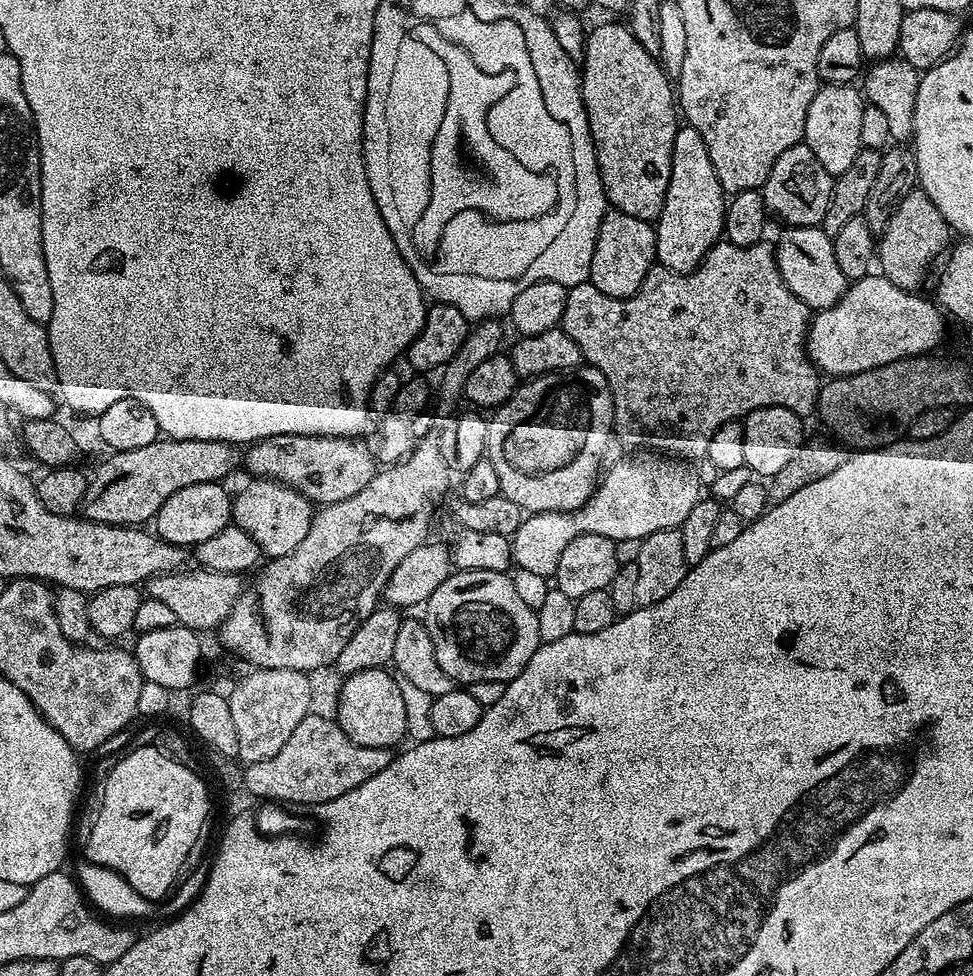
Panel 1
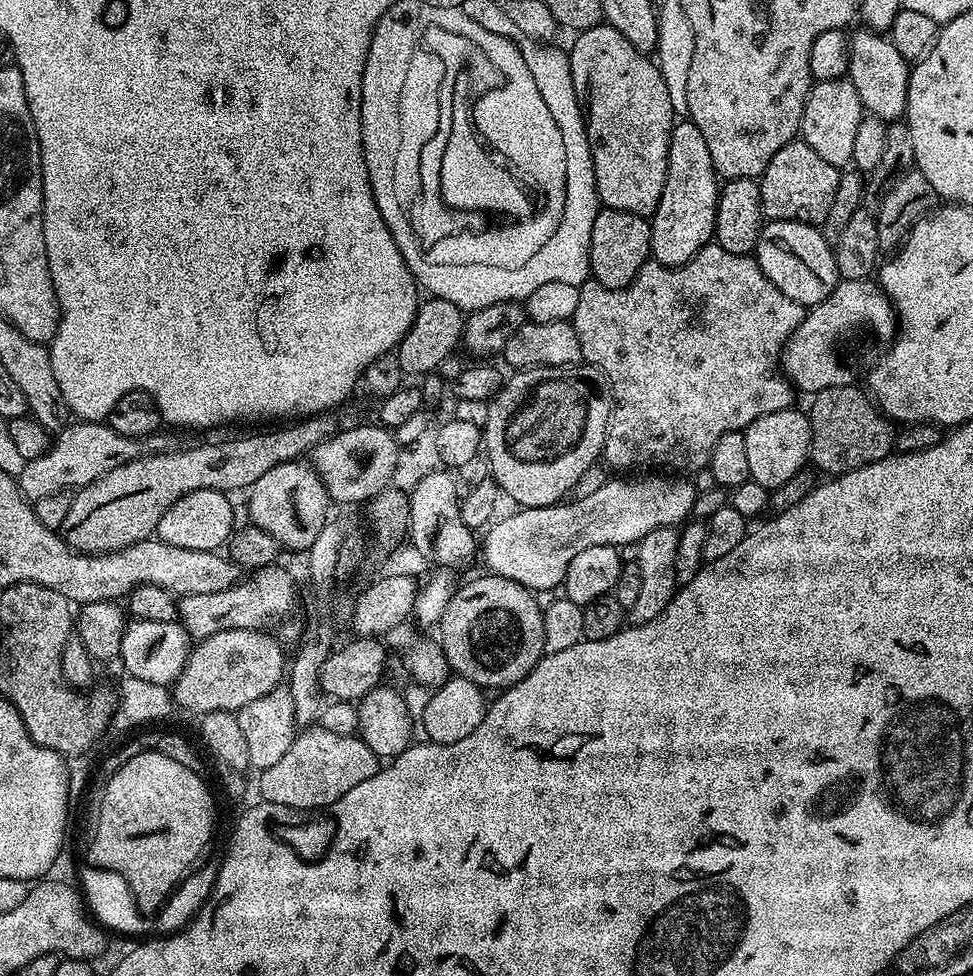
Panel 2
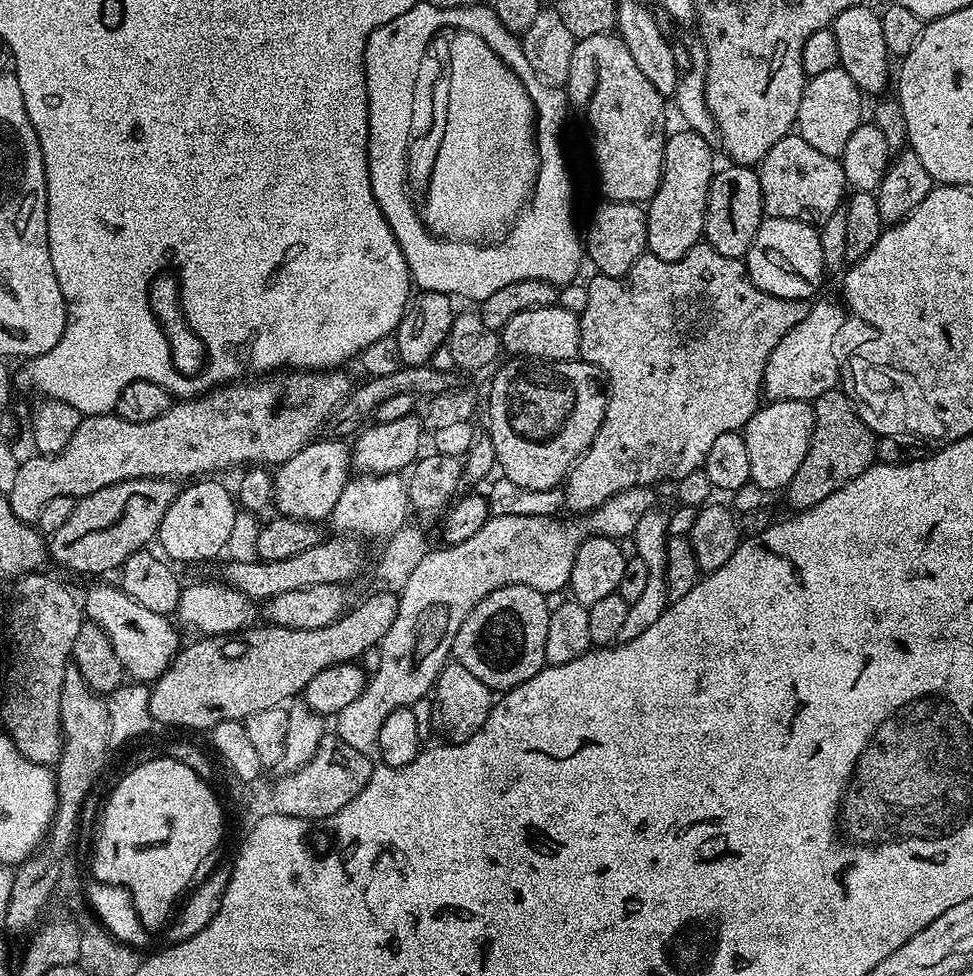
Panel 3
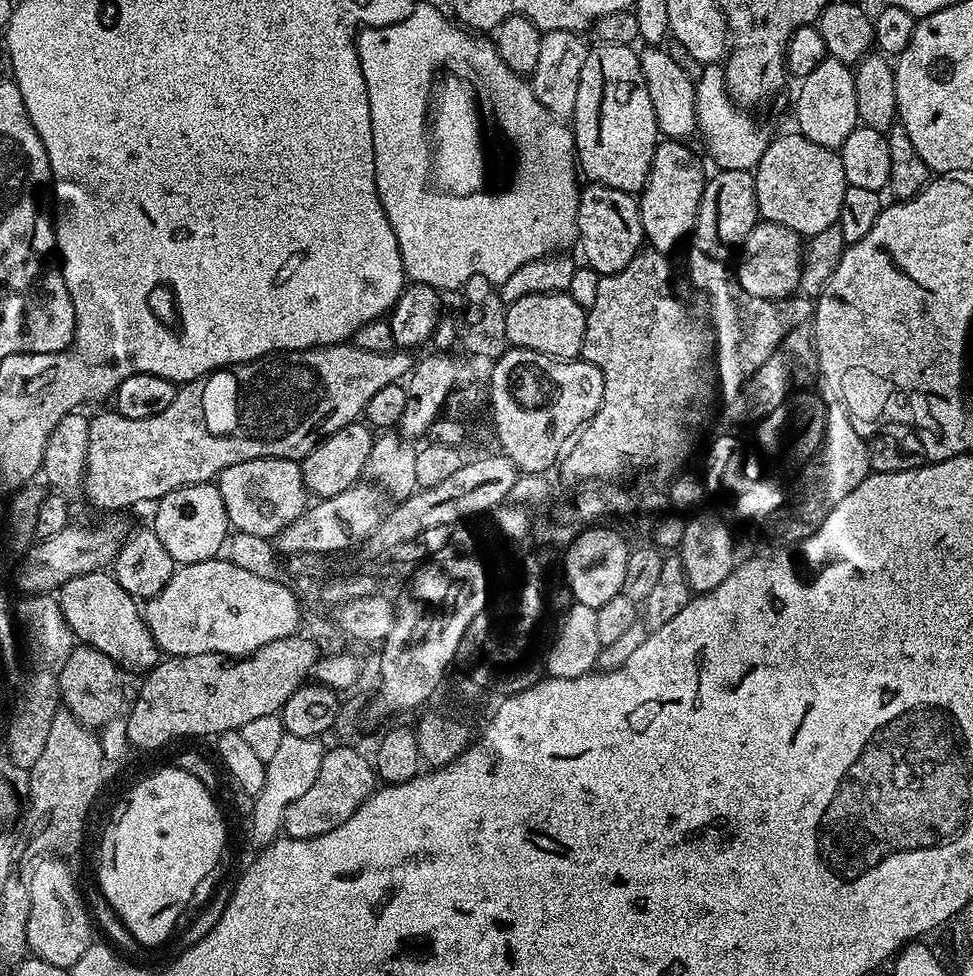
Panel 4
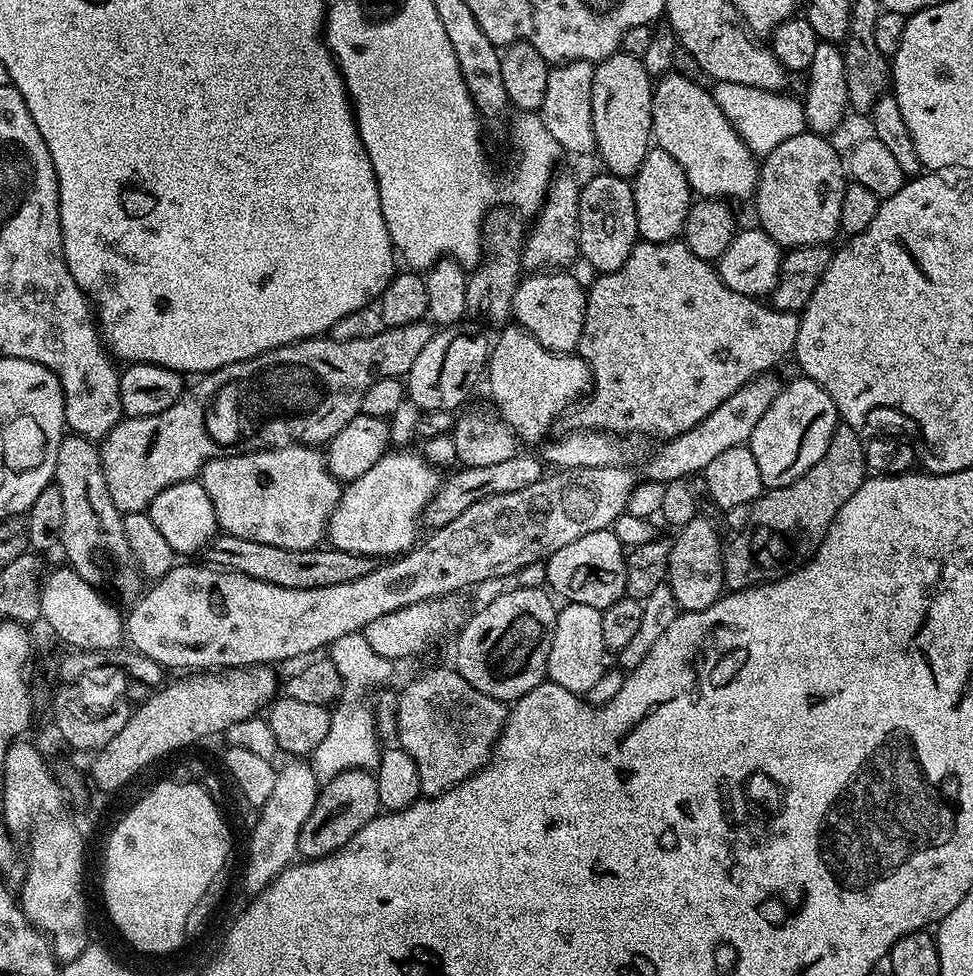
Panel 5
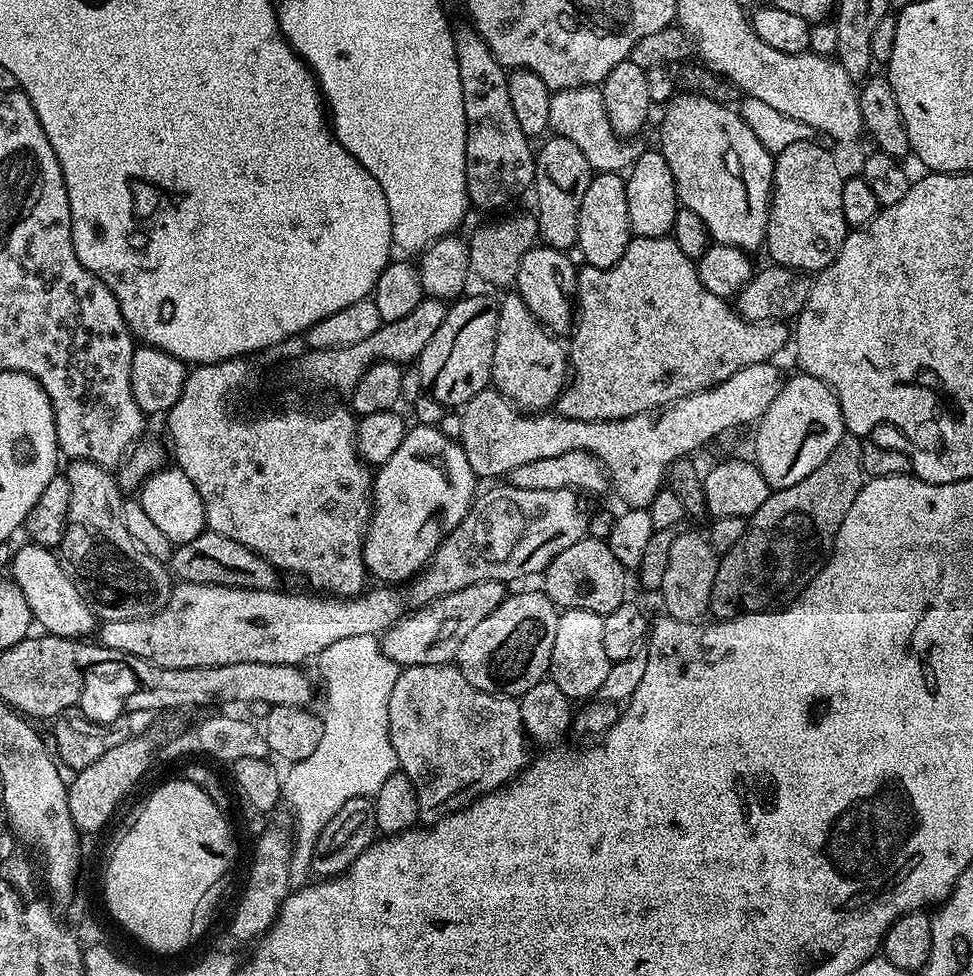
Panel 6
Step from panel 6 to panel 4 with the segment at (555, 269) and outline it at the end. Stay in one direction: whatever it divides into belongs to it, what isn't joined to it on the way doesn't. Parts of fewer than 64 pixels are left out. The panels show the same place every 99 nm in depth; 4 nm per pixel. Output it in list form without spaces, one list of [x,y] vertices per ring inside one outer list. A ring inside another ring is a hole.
[[[543,292],[542,294],[526,294],[526,298],[518,298],[507,305],[505,314],[505,332],[508,344],[513,348],[534,350],[538,354],[546,354],[551,360],[575,360],[584,351],[584,335],[586,334],[586,318],[588,313],[567,292]]]

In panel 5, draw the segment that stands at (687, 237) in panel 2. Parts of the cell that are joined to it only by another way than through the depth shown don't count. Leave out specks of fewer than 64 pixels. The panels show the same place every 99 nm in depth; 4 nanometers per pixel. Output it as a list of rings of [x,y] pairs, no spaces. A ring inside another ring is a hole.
[[[649,147],[642,166],[636,171],[632,184],[634,210],[638,214],[639,239],[661,244],[677,239],[684,231],[684,223],[694,203],[692,187],[686,182],[686,174],[666,150]]]

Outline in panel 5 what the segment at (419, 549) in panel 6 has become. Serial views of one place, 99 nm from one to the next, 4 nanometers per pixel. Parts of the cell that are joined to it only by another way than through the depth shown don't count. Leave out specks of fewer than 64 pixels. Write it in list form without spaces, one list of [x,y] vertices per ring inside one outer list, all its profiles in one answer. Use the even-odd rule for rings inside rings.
[[[389,450],[362,478],[341,491],[338,506],[328,520],[326,540],[331,547],[350,554],[395,558],[417,543],[416,520],[418,524],[425,506],[440,488],[442,476],[419,451],[408,451]]]

